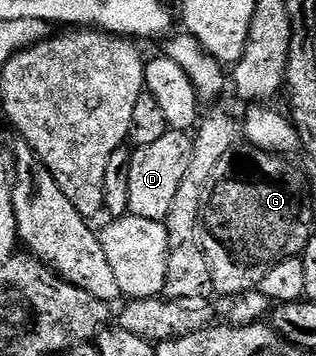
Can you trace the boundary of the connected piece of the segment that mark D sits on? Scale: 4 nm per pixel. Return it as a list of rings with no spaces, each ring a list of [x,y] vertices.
[[[168,129],[165,137],[153,141],[153,145],[136,147],[132,150],[127,206],[130,214],[158,223],[166,220],[169,209],[177,197],[177,189],[181,189],[181,181],[185,181],[185,173],[189,173],[189,161],[193,161],[194,144],[195,140],[188,132]]]

